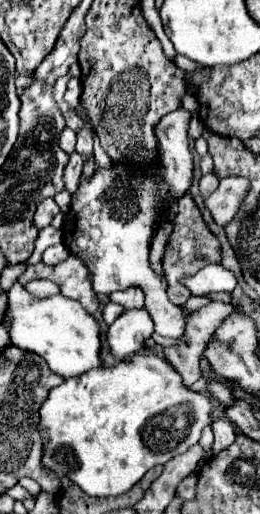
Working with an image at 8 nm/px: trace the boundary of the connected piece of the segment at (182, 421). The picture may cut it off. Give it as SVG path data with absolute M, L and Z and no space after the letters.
M136 354L128 362L120 362L112 368L94 368L78 378L68 378L50 390L40 408L38 422L38 432L44 440L42 466L60 480L66 476L90 496L118 496L116 492L128 492L156 464L166 464L194 446L200 440L202 428L212 424L210 412L210 398L202 392L186 390L180 374L168 360L154 354Z

